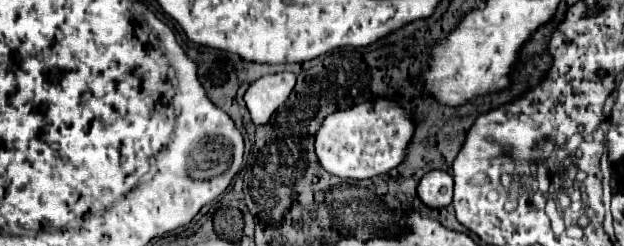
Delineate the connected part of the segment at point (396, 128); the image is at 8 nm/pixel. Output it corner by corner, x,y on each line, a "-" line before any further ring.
378,96
378,100
370,100
370,104
356,104
326,116
316,132
314,150
322,168
338,178
374,178
402,164
414,128
412,112
404,108
402,102

